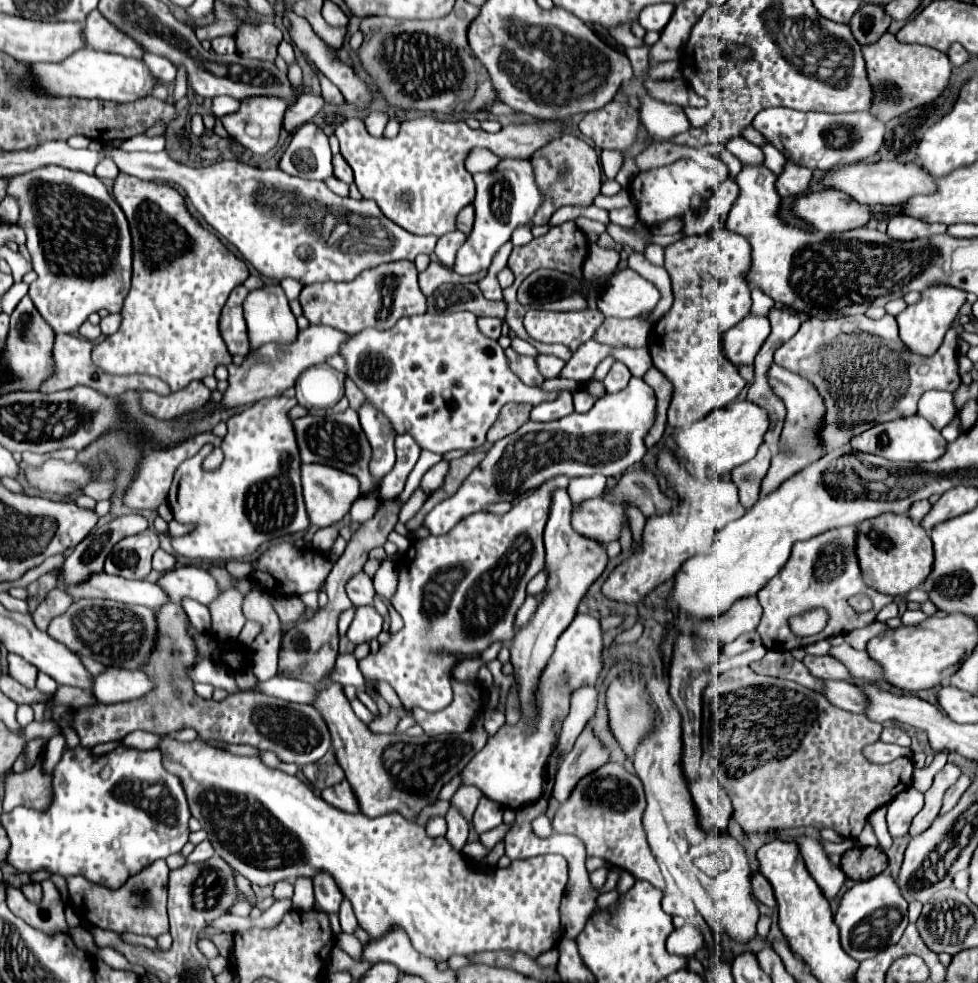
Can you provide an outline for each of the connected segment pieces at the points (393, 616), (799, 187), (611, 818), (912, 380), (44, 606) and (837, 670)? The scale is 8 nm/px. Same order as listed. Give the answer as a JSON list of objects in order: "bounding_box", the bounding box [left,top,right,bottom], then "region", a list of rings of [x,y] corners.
[{"bounding_box":[378,595,404,633],"region":[[[378,595],[378,597],[387,605],[389,609],[389,617],[390,617],[389,632],[391,633],[398,632],[404,625],[401,616],[398,614],[398,612],[396,612],[396,610],[390,603],[387,603],[387,601],[383,599],[383,597],[381,597],[380,595]]]},{"bounding_box":[777,163,811,199],"region":[[[785,163],[783,173],[777,177],[777,191],[783,199],[793,199],[797,195],[803,195],[809,189],[811,183],[811,171],[797,165],[797,163]]]},{"bounding_box":[551,763,665,891],"region":[[[605,763],[601,769],[593,771],[581,779],[581,783],[577,783],[569,799],[559,805],[551,825],[555,833],[577,835],[585,843],[587,855],[601,857],[609,865],[629,871],[635,879],[649,881],[653,887],[665,891],[665,879],[643,831],[643,811],[645,793],[639,777],[627,773],[619,763]]]},{"bounding_box":[773,315,961,451],"region":[[[863,315],[827,321],[811,317],[777,349],[773,363],[811,381],[825,399],[827,415],[821,437],[827,451],[849,443],[851,437],[879,423],[917,413],[917,399],[925,391],[957,391],[961,385],[957,331],[953,327],[931,357],[921,357],[901,343],[897,321],[889,315],[877,323]]]},{"bounding_box":[31,589,73,631],"region":[[[51,589],[51,591],[47,593],[47,597],[43,599],[43,603],[39,603],[39,607],[31,613],[33,623],[35,623],[41,631],[45,631],[47,625],[49,625],[49,621],[51,621],[53,617],[61,615],[63,611],[67,611],[71,603],[73,603],[73,599],[71,599],[67,593],[63,593],[61,589]]]},{"bounding_box":[803,655,851,679],"region":[[[805,655],[803,659],[805,667],[809,669],[809,673],[813,677],[821,677],[821,679],[849,679],[851,673],[845,669],[843,663],[839,663],[837,659],[833,659],[831,655],[823,655],[823,657],[813,657],[813,655]]]}]

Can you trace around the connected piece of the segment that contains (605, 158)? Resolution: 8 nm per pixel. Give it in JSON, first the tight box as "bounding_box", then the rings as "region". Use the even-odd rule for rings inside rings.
{"bounding_box":[601,151,621,179],"region":[[[601,151],[601,165],[609,165],[609,171],[607,171],[607,177],[609,179],[615,179],[617,171],[621,169],[621,151]]]}

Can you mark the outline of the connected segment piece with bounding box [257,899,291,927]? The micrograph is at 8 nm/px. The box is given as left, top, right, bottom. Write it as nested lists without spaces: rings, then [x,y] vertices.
[[[287,899],[287,901],[275,901],[275,903],[257,919],[257,927],[275,927],[275,925],[283,919],[285,911],[289,911],[289,909],[291,909],[291,899]]]

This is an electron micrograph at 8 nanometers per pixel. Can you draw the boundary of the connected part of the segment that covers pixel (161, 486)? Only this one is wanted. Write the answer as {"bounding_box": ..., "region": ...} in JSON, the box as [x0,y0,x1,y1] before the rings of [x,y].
{"bounding_box":[125,433,221,511],"region":[[[201,433],[197,437],[191,437],[187,439],[185,443],[173,447],[173,449],[163,449],[163,451],[145,451],[143,453],[143,461],[139,465],[139,473],[135,477],[135,481],[131,483],[129,491],[125,493],[125,503],[135,509],[135,511],[141,511],[141,509],[157,509],[159,505],[163,505],[167,501],[167,493],[169,493],[169,487],[171,487],[171,481],[173,481],[173,473],[175,469],[189,457],[193,457],[205,443],[213,443],[215,447],[221,445],[221,439],[211,435],[211,433]]]}

